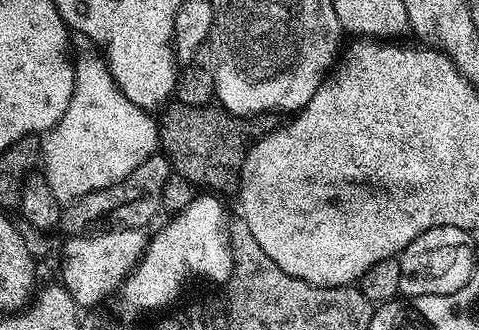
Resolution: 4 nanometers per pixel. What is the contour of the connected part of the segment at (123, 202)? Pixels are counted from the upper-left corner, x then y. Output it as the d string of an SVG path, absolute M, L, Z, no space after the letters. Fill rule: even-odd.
M156 152L152 156L148 156L148 160L144 160L144 164L132 168L132 172L128 172L128 176L124 176L124 180L118 185L97 190L84 195L83 198L76 198L73 202L65 203L62 206L60 230L63 230L63 235L66 236L85 234L109 223L106 221L117 210L122 210L122 221L120 222L123 227L129 230L145 228L144 226L148 225L158 213L163 213L164 188L171 177L170 159L166 157L165 153Z

